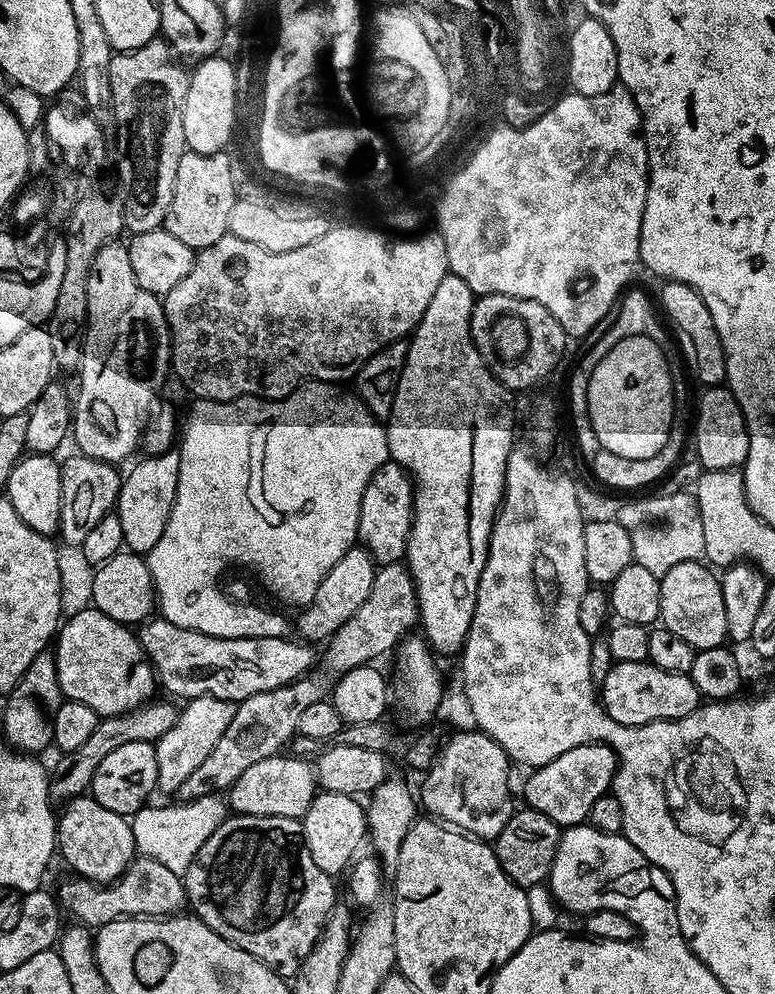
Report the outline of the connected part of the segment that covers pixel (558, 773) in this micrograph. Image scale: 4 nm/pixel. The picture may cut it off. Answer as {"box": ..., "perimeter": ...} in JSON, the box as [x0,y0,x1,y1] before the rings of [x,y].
{"box":[523,744,617,829],"perimeter":[[[609,744],[574,746],[566,750],[566,754],[558,754],[558,758],[527,773],[523,803],[538,810],[538,814],[546,814],[546,818],[559,824],[561,829],[576,828],[587,821],[590,806],[594,806],[598,798],[609,795],[612,780],[616,777],[617,763],[614,750]]]}

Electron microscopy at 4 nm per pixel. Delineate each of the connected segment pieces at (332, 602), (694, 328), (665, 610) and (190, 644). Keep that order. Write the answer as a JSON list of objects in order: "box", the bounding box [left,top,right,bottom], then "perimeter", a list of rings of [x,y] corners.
[{"box":[296,546,377,642],"perimeter":[[[354,546],[349,552],[342,554],[338,566],[334,566],[334,570],[330,570],[330,574],[322,578],[314,598],[299,609],[300,617],[296,620],[296,628],[300,631],[299,639],[304,642],[324,642],[331,638],[342,626],[342,622],[346,622],[346,618],[350,618],[350,614],[354,614],[354,610],[358,610],[362,602],[366,602],[370,586],[374,586],[376,570],[377,565],[372,563],[372,556],[365,548]]]},{"box":[658,280,728,386],"perimeter":[[[674,280],[663,286],[665,288],[660,292],[660,300],[658,296],[658,304],[662,312],[662,307],[664,307],[663,315],[674,333],[675,343],[679,347],[687,371],[689,373],[692,371],[696,375],[700,386],[723,385],[728,374],[726,354],[722,346],[722,338],[714,326],[714,318],[710,314],[710,310],[706,310],[706,302],[702,302],[700,295],[689,284]]]},{"box":[660,560,728,650],"perimeter":[[[699,560],[670,566],[670,570],[660,577],[660,620],[663,627],[690,642],[690,646],[697,650],[723,645],[728,640],[728,631],[720,576],[707,563]]]},{"box":[138,618,314,702],"perimeter":[[[149,618],[139,625],[138,635],[144,655],[152,665],[155,679],[169,692],[167,695],[181,696],[187,702],[199,696],[213,696],[239,702],[250,698],[250,694],[262,694],[262,690],[278,690],[278,686],[286,686],[300,677],[309,675],[314,668],[314,656],[307,643],[299,639],[286,640],[278,637],[246,637],[218,638],[210,634],[202,634],[198,630],[186,630],[186,626],[174,626],[174,622],[163,618]]]}]

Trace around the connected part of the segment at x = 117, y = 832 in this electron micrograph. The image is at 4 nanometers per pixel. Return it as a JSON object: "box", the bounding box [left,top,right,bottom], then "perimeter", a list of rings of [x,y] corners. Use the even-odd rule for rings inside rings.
{"box":[56,794,137,886],"perimeter":[[[88,794],[67,801],[59,809],[56,847],[59,859],[64,859],[76,871],[73,873],[77,877],[101,886],[115,882],[137,855],[131,823],[125,817],[114,814],[114,810],[106,810],[106,806]]]}

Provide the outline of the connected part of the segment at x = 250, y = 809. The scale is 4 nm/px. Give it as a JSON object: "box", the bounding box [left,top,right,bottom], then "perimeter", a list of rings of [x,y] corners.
{"box":[226,754,317,820],"perimeter":[[[277,754],[262,758],[262,762],[248,767],[232,787],[227,789],[226,803],[238,816],[273,816],[300,820],[317,795],[313,765],[307,759],[297,758],[292,754]]]}

